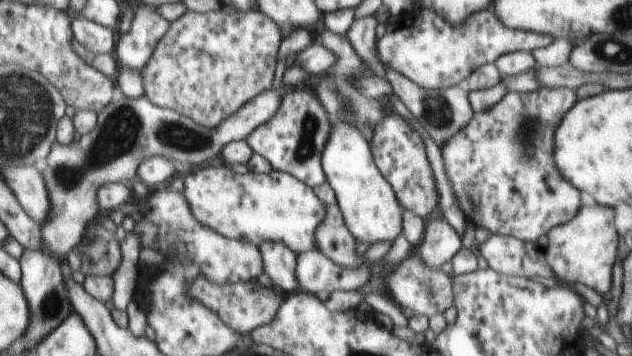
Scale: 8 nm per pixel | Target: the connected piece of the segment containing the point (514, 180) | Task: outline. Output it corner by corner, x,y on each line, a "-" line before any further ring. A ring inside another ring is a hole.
542,86
534,92
505,93
492,108
473,113
470,122
462,130
448,138
444,146
439,146
452,196
458,202
463,216
466,216
474,227
482,226
489,234
514,236
522,243
534,243
542,234
546,235
550,228
569,222
577,214
581,208
578,189
558,172
552,158
554,130
574,102
574,90
570,88

